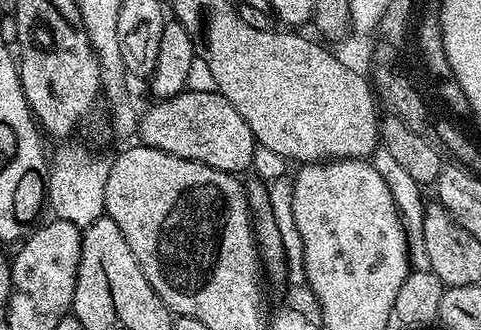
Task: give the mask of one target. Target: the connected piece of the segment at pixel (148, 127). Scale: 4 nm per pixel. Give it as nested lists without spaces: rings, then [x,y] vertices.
[[[184,90],[168,100],[152,103],[152,108],[139,120],[139,136],[144,145],[165,154],[201,162],[222,172],[246,173],[257,147],[253,130],[220,92]]]

